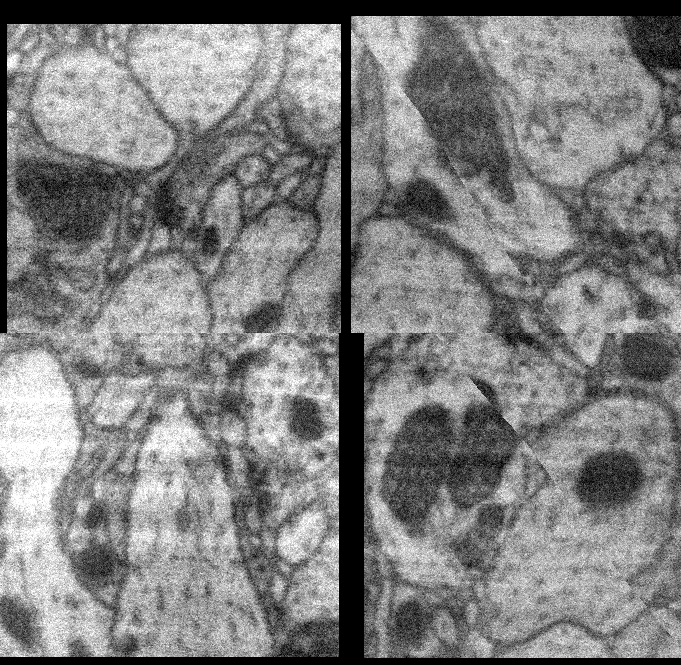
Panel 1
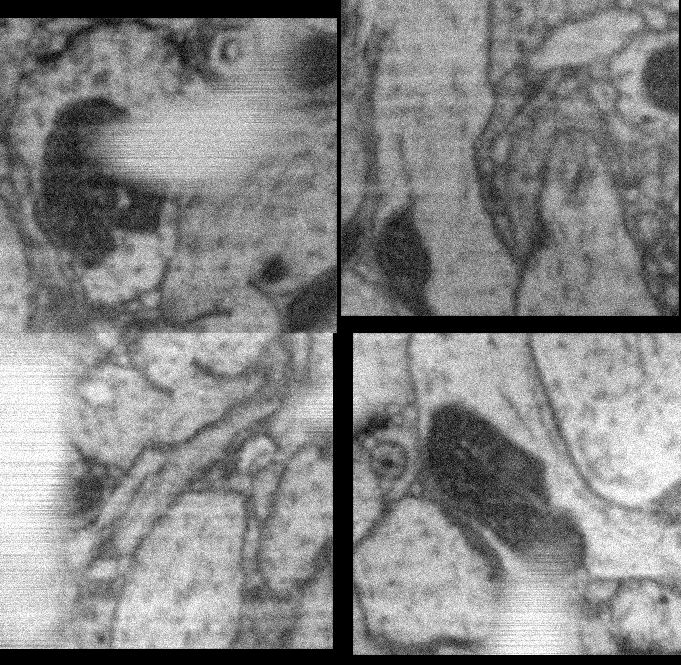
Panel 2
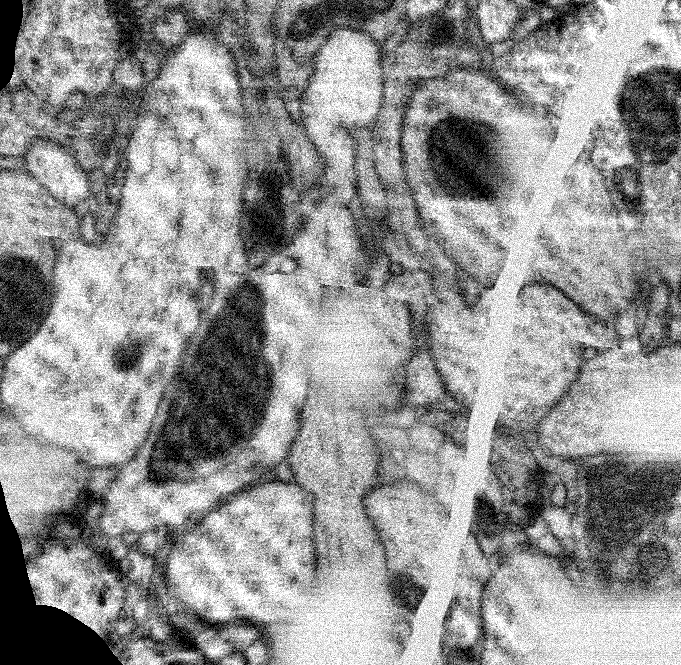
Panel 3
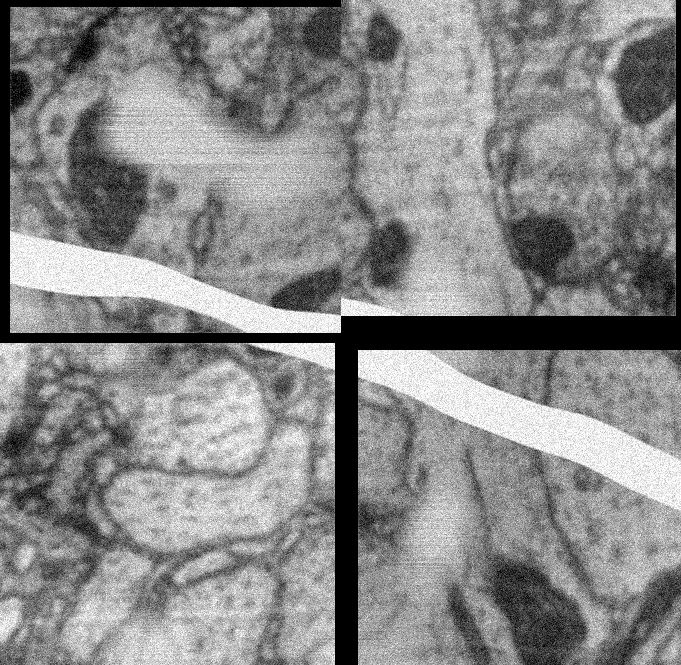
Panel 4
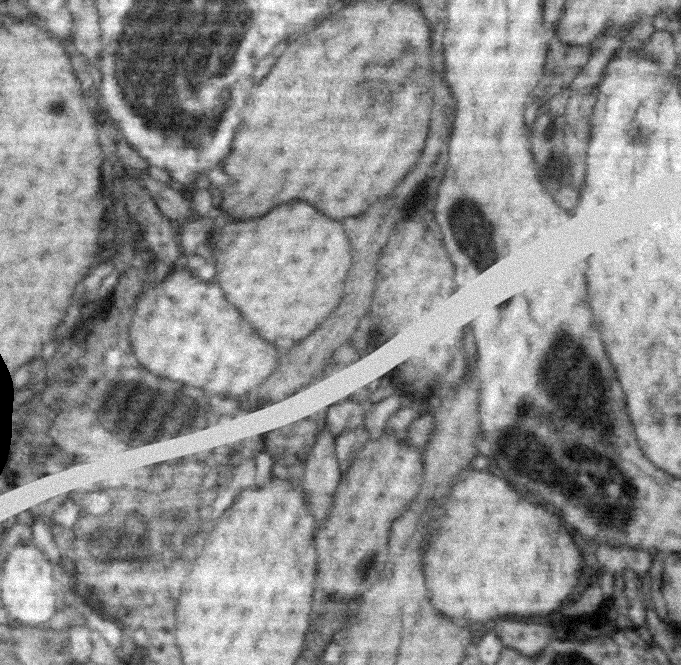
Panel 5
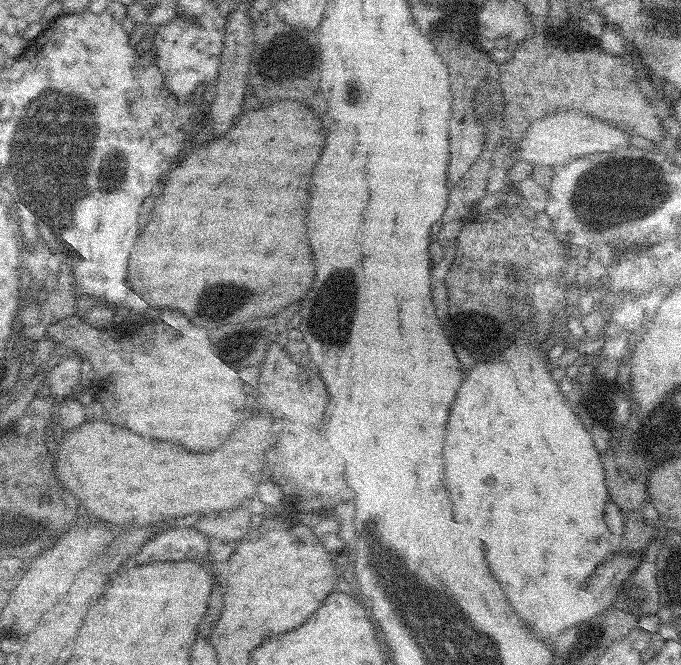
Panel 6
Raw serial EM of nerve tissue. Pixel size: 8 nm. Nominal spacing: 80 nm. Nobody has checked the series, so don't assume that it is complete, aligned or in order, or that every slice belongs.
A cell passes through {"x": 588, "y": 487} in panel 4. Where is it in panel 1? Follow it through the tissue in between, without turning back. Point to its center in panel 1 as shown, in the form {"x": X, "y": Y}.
{"x": 196, "y": 641}

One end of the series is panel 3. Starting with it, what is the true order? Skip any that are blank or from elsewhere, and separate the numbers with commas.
3, 1, 5, 2, 6, 4

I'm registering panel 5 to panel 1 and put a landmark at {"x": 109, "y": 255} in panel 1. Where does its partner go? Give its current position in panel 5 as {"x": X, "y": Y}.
{"x": 208, "y": 492}

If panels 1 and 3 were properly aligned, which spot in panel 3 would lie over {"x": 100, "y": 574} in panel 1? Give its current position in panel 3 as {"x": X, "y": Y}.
{"x": 262, "y": 235}

